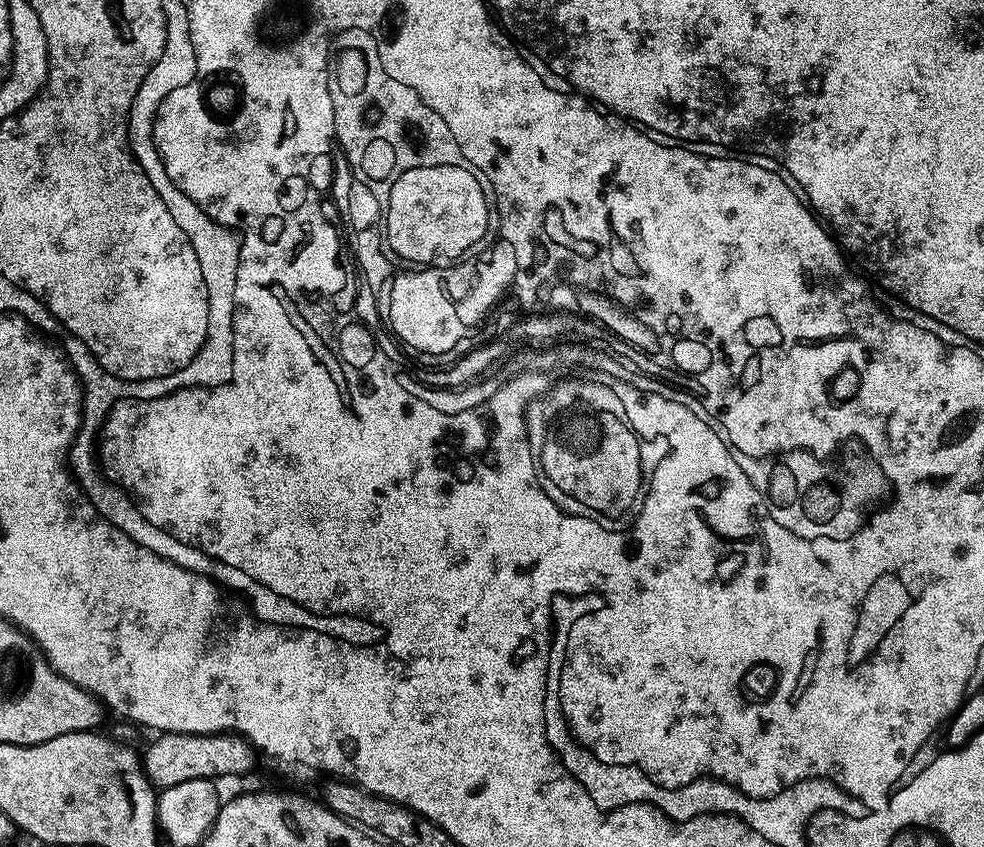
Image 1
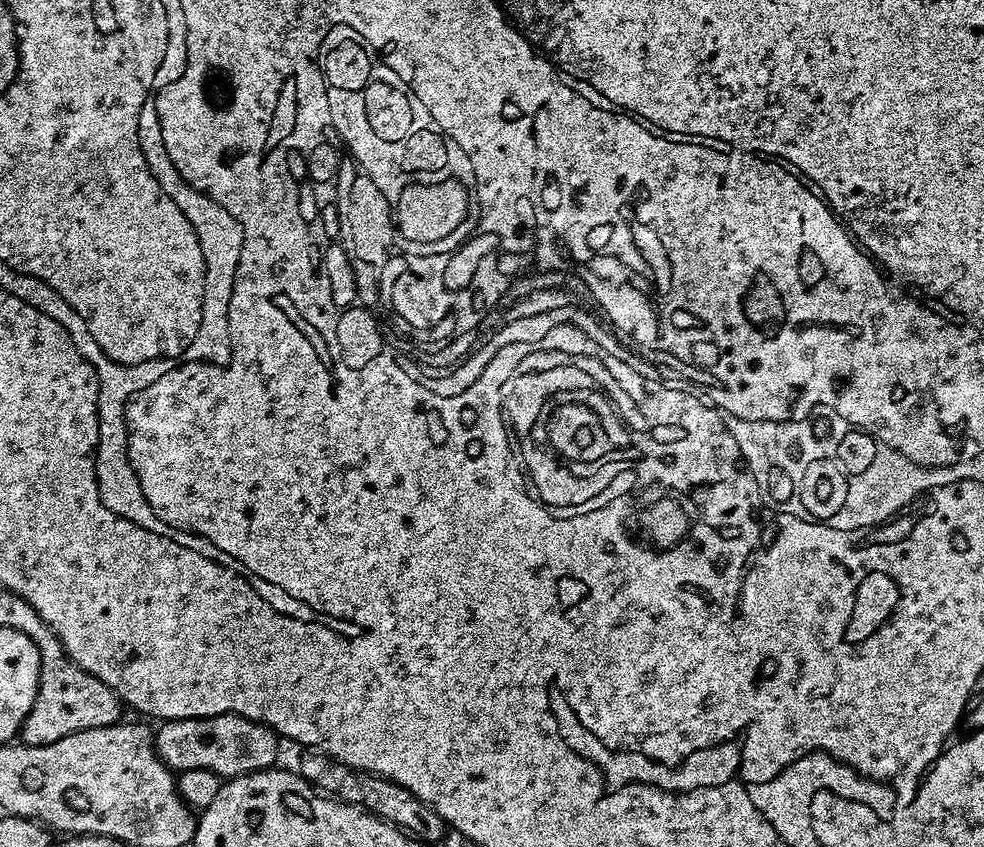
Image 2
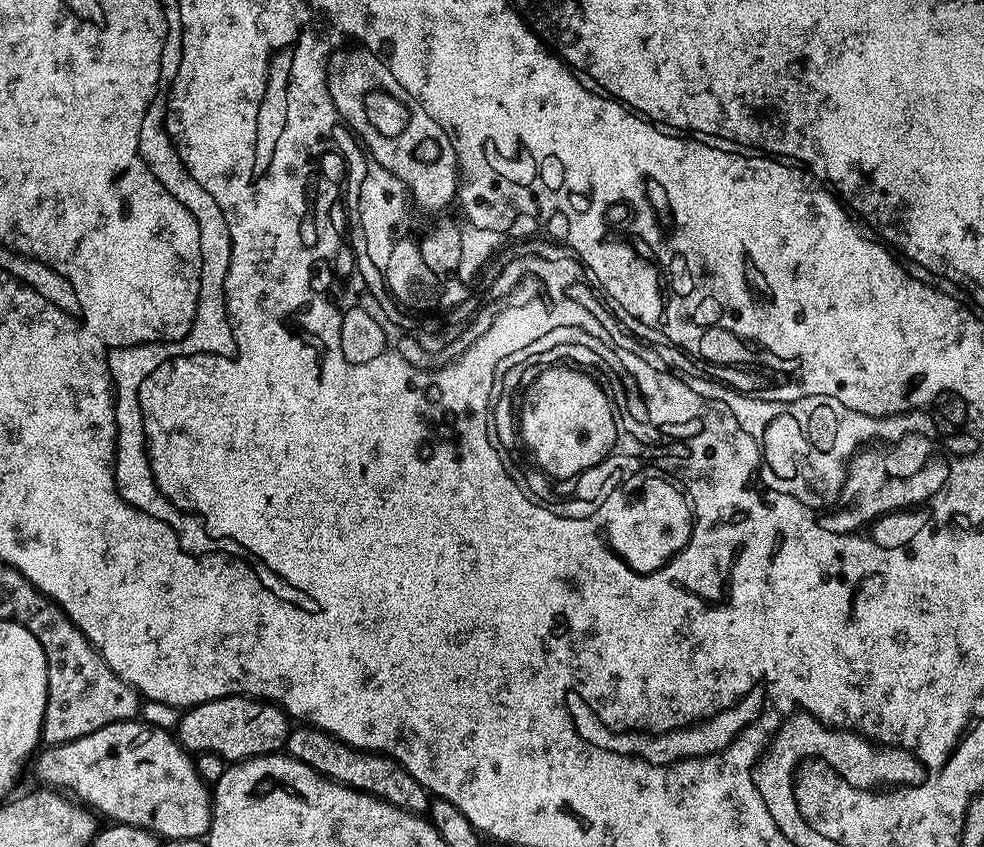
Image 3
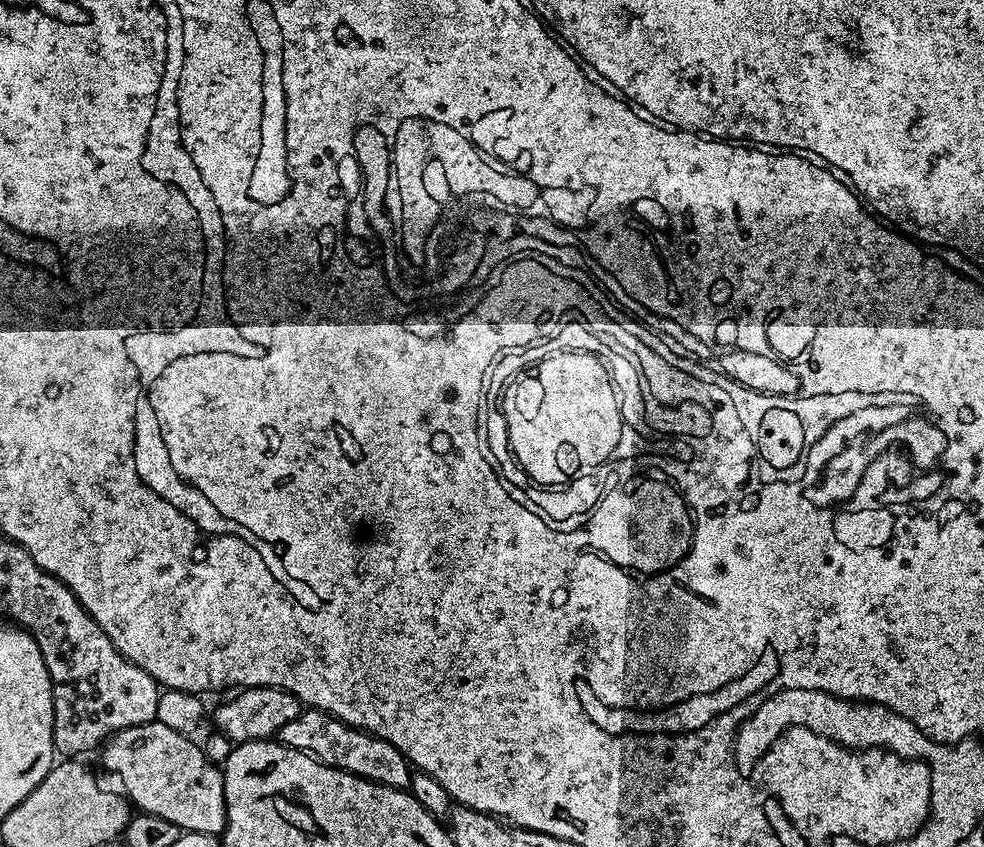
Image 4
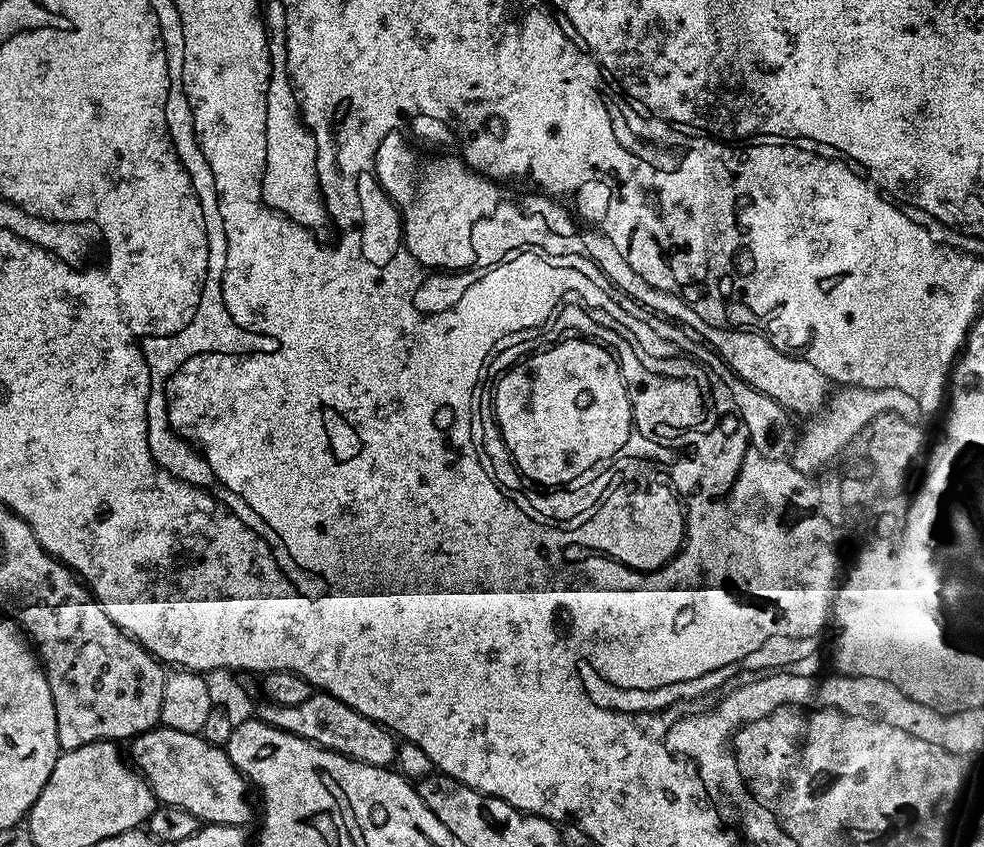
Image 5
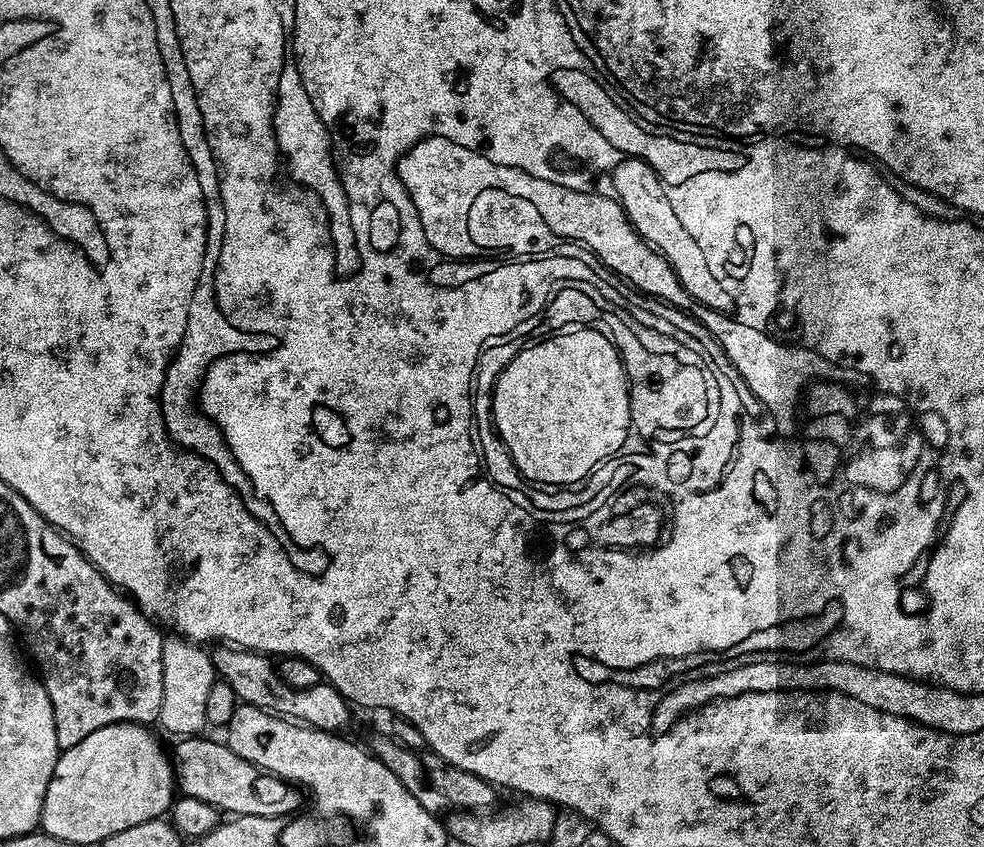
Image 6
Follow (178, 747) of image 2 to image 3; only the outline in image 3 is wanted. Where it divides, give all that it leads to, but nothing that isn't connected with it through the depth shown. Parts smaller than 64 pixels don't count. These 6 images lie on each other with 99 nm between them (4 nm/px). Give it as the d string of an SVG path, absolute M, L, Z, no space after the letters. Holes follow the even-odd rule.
M227 696L187 709L174 732L180 745L189 753L213 752L225 762L239 762L279 753L287 745L293 727L288 713L270 700L257 700L255 696Z

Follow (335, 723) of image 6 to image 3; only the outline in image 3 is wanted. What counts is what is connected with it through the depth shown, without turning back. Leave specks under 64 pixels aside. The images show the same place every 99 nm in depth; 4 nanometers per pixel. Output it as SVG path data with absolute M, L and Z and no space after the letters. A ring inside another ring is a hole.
M296 726L288 734L287 755L293 760L310 766L318 774L337 784L345 784L356 792L367 792L379 800L385 800L395 808L417 814L427 813L430 793L404 769L397 760L390 756L381 756L378 752L363 752L361 748L351 748L329 732L311 726Z

